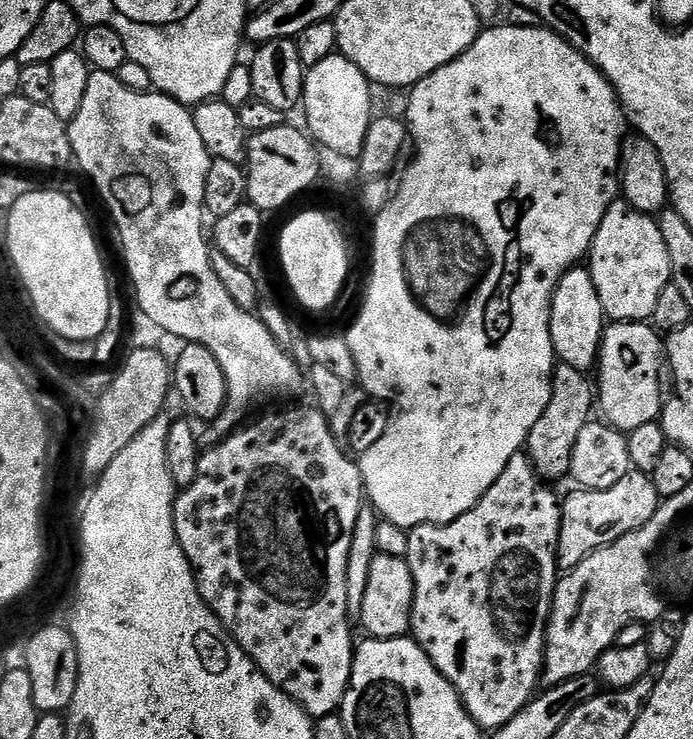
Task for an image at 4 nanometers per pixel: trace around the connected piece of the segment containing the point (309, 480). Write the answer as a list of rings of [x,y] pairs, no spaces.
[[[311,406],[305,412],[272,412],[254,421],[249,428],[243,428],[221,439],[217,448],[209,452],[207,449],[198,462],[198,474],[194,482],[188,488],[179,489],[172,507],[176,537],[196,573],[196,585],[201,598],[208,603],[209,610],[219,618],[226,631],[236,639],[236,645],[256,663],[256,668],[279,692],[285,692],[309,716],[330,716],[344,702],[354,663],[354,624],[347,612],[347,566],[350,542],[354,538],[354,522],[358,522],[358,514],[366,500],[360,465],[340,449],[341,441],[333,434],[327,418],[316,406]]]

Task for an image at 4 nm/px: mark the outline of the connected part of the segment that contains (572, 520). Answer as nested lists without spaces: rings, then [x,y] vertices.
[[[635,470],[628,472],[622,482],[610,486],[610,490],[575,491],[568,497],[565,495],[562,500],[562,526],[556,566],[564,574],[574,571],[591,552],[597,552],[599,548],[618,542],[618,538],[646,526],[662,503],[658,490],[654,490],[651,475]]]

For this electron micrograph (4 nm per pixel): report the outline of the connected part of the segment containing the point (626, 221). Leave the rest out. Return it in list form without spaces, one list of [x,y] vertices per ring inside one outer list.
[[[627,202],[608,207],[586,257],[605,317],[612,322],[648,322],[658,304],[658,294],[672,279],[670,254],[662,242],[659,223],[649,213],[634,210]]]

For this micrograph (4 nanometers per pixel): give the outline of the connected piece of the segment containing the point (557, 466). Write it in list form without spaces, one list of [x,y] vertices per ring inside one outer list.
[[[568,364],[557,365],[552,375],[550,404],[546,406],[546,410],[528,435],[527,455],[539,475],[550,482],[556,482],[556,479],[571,471],[574,444],[578,434],[590,422],[590,412],[592,408],[594,410],[596,394],[593,383],[591,386],[588,378],[585,373]]]

